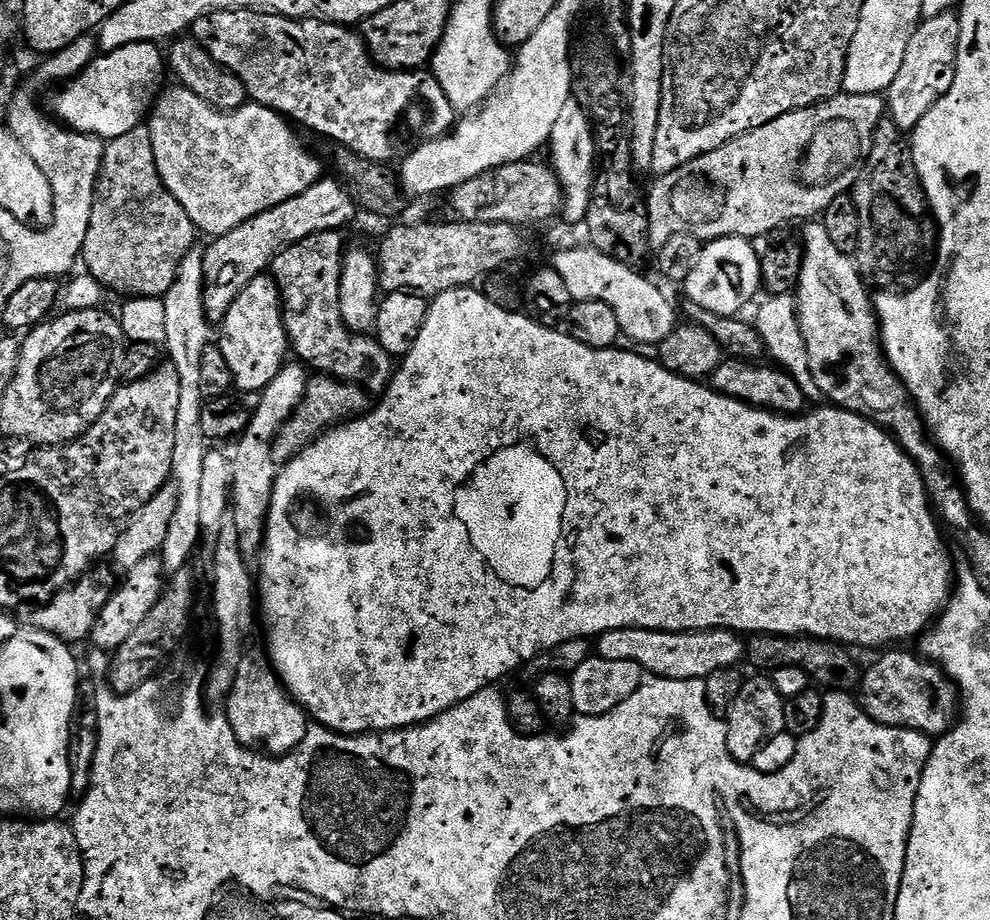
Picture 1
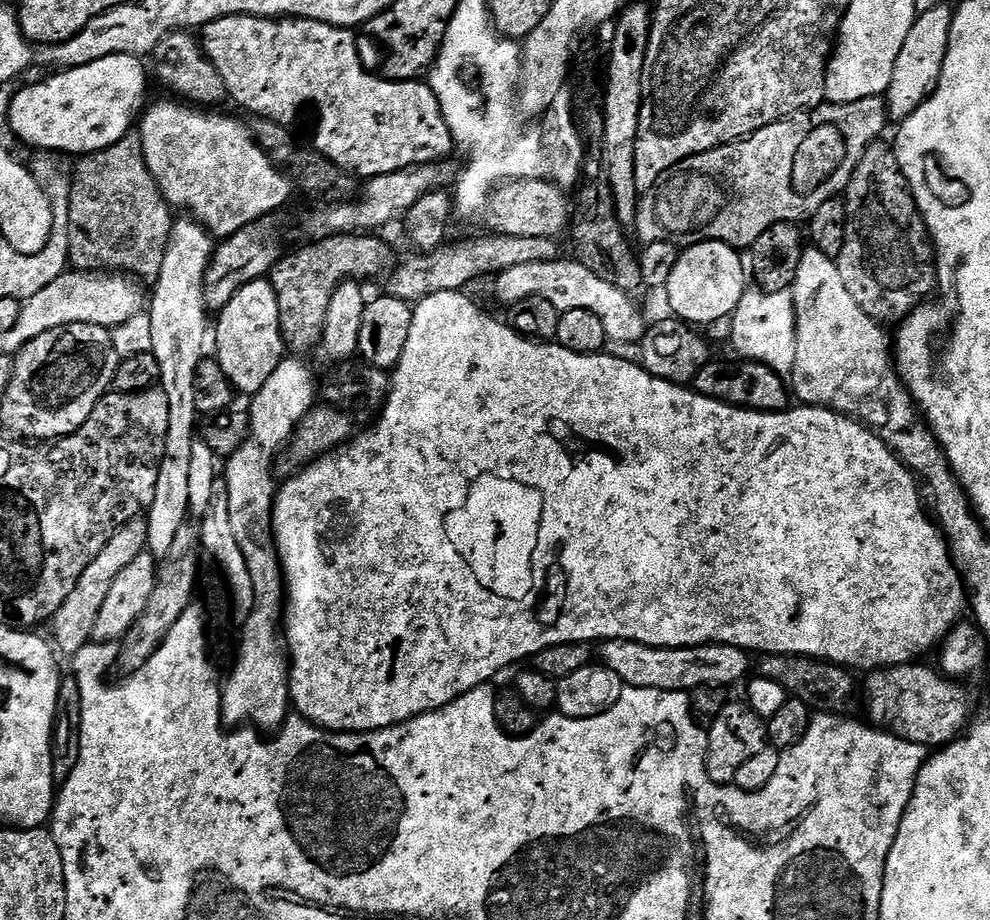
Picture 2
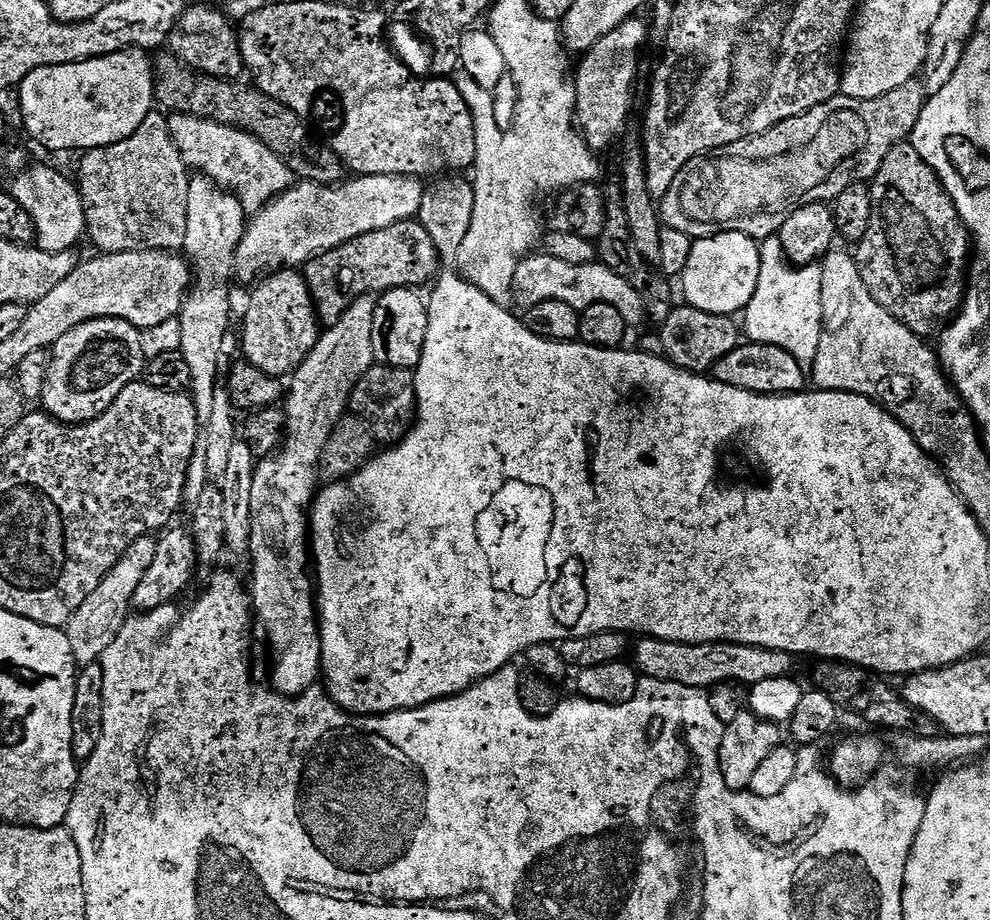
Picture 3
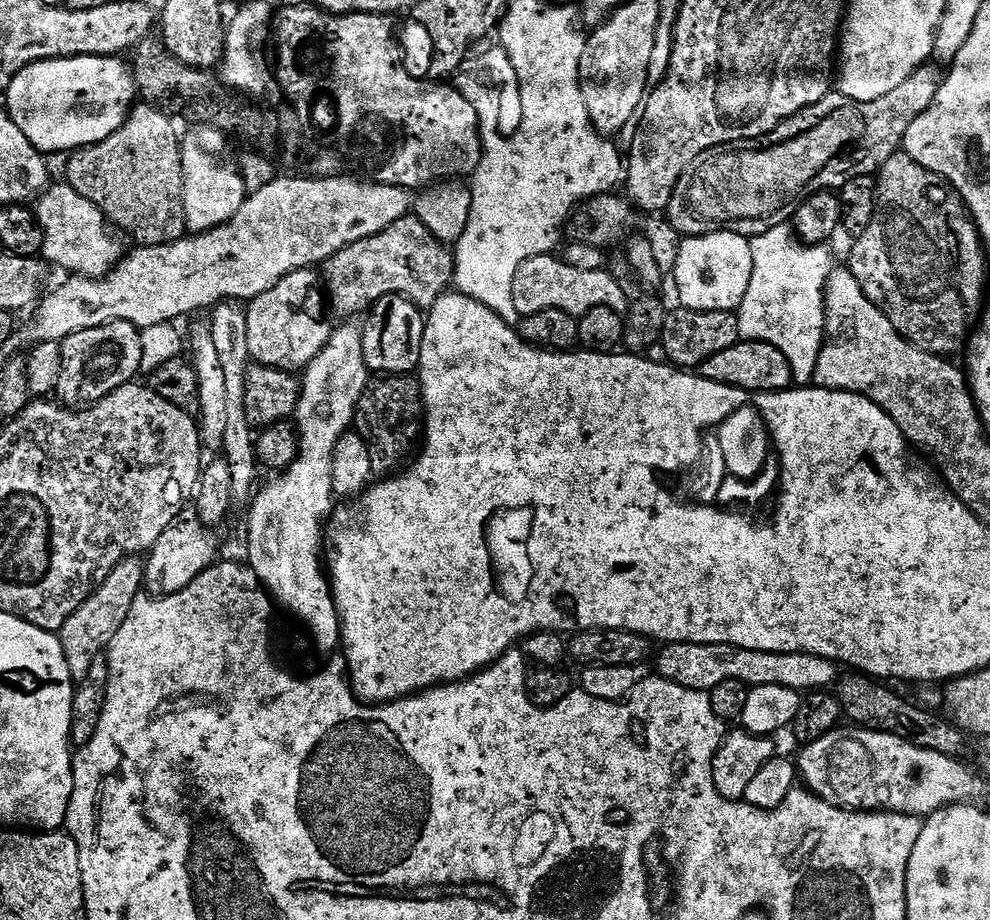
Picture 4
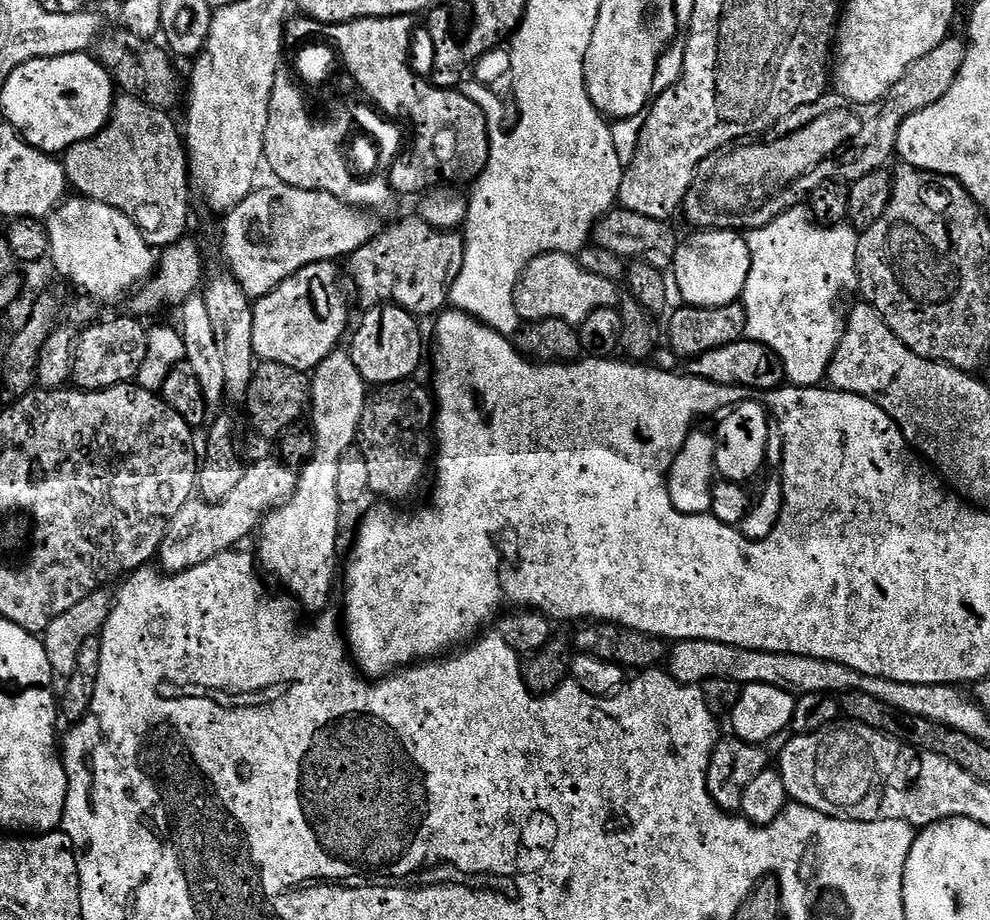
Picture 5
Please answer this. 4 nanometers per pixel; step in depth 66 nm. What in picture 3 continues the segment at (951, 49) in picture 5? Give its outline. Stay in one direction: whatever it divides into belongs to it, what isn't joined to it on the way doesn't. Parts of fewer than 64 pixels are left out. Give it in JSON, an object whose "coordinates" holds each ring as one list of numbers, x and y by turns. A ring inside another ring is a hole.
{"coordinates":[[919,79,906,82,901,87,890,90,889,94,884,94,881,98,862,100,863,117,867,119,866,145,832,169,826,181,818,188,819,197,825,201,834,202,841,196,842,191,852,184,870,182,881,169,882,162,886,160,886,156,894,145,907,141,911,137,925,103,926,88]]}

